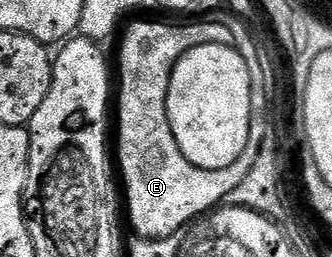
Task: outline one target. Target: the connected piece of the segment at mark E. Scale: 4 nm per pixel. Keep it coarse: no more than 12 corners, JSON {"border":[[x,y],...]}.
{"border":[[221,19],[138,20],[116,64],[124,208],[174,236],[248,178],[261,139],[224,172],[192,166],[168,122],[172,74]]}

